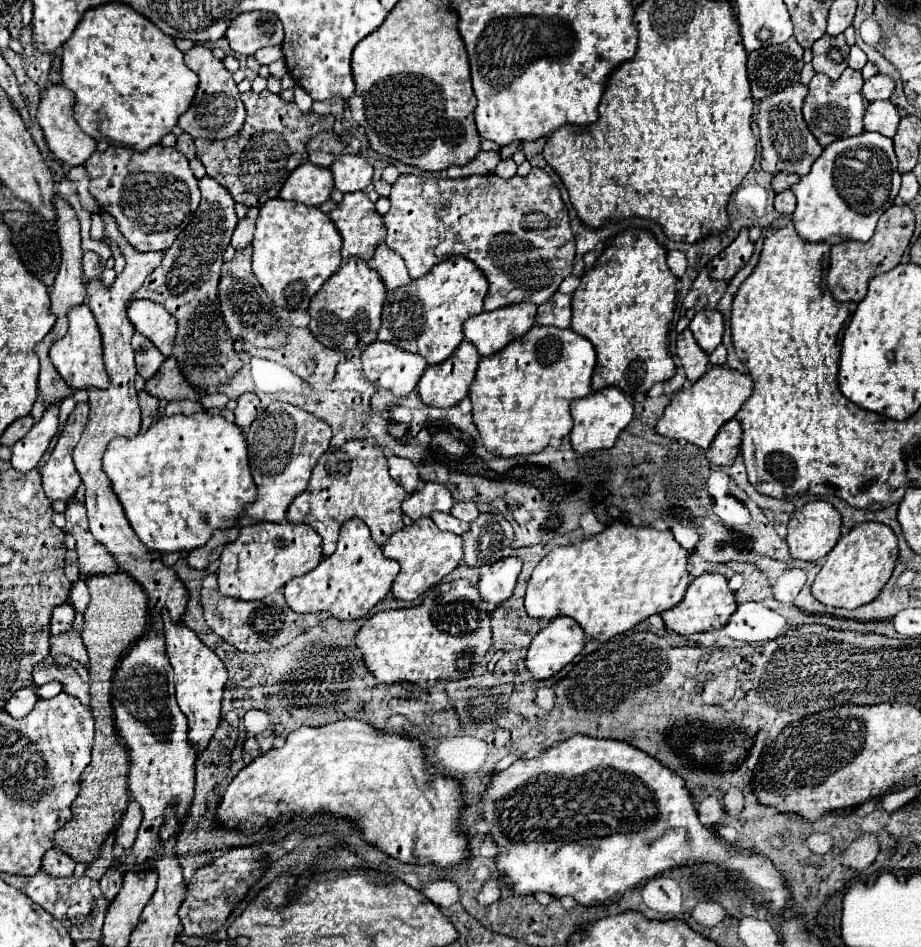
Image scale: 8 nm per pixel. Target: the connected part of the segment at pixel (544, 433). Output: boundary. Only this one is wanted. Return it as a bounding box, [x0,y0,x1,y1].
[469,326,593,458]

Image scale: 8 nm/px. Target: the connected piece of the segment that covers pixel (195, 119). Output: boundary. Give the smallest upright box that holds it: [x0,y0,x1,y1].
[179,46,245,140]

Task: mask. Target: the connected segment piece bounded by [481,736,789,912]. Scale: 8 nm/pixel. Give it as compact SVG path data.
M571 736L559 748L545 750L531 760L517 760L507 770L493 774L487 796L481 798L481 810L485 822L493 826L491 836L501 852L497 870L517 894L547 892L555 898L571 896L583 906L605 904L641 880L675 868L683 860L697 860L731 868L749 884L749 894L769 912L781 912L789 898L783 876L767 858L751 852L749 856L733 856L723 846L725 840L699 822L683 778L625 742Z

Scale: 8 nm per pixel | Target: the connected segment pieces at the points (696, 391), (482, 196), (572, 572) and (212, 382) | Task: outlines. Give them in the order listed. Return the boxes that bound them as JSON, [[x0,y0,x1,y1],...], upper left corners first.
[[655,366,753,450],[383,168,575,310],[525,522,689,642],[127,176,241,392]]

